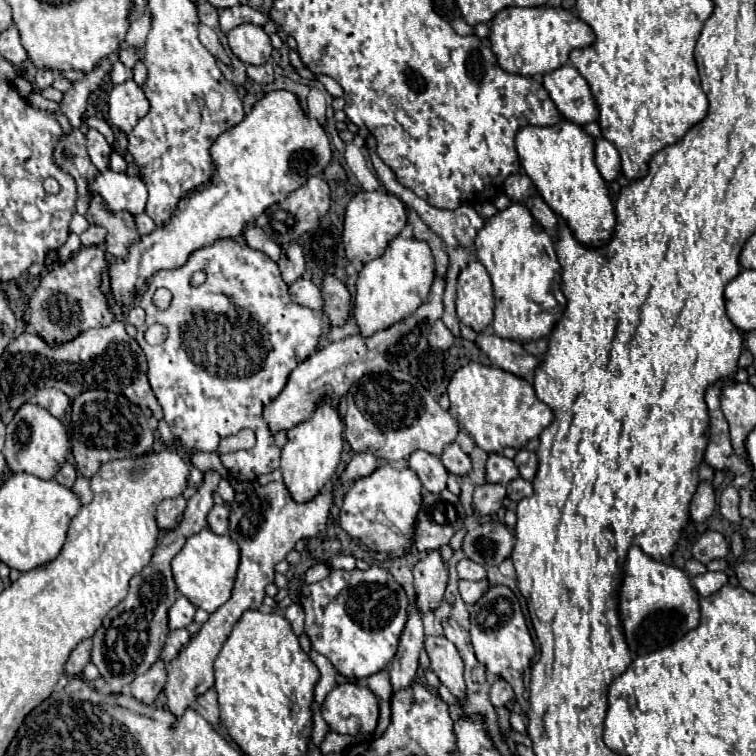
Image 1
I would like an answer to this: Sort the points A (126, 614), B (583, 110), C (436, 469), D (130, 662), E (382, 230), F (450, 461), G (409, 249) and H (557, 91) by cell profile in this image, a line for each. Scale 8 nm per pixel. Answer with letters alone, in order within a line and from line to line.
A D
B H
C
E
F
G

